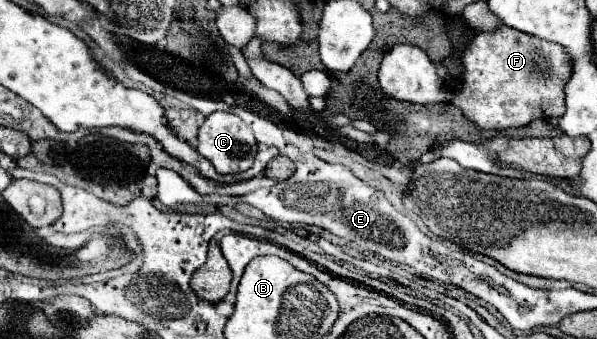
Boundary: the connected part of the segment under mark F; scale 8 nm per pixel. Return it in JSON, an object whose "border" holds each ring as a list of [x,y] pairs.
{"border":[[[506,25],[492,33],[478,33],[462,55],[464,65],[464,87],[454,95],[452,103],[472,119],[480,129],[510,129],[528,125],[534,119],[550,119],[564,115],[564,85],[570,79],[570,59],[558,43],[550,43],[538,37],[530,37],[518,29]]]}

